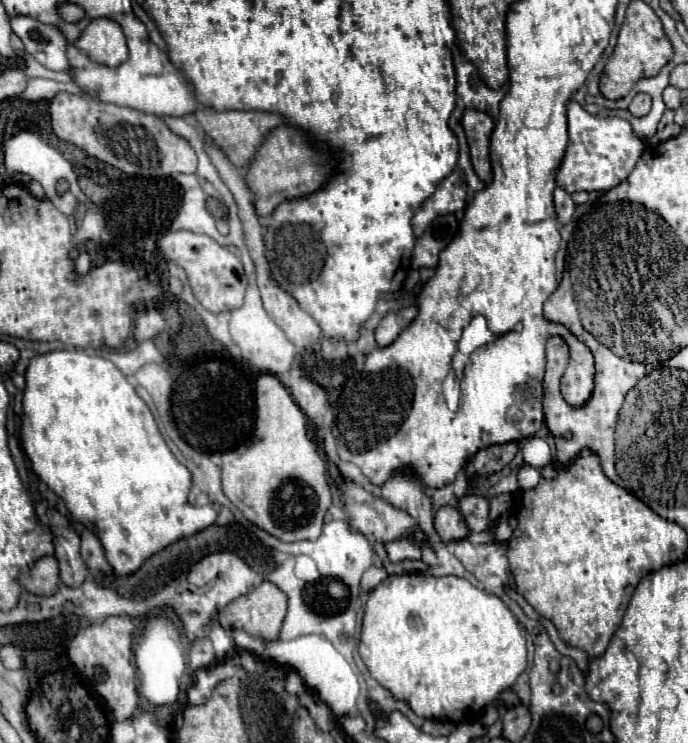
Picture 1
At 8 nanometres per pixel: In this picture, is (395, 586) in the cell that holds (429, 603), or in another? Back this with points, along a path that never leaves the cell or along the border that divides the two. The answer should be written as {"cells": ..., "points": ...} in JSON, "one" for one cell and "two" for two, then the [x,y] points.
{"cells":"one","points":[[430,599],[412,599]]}

